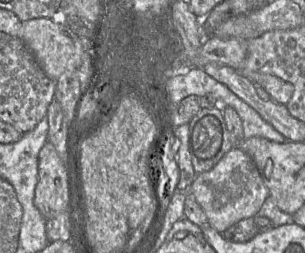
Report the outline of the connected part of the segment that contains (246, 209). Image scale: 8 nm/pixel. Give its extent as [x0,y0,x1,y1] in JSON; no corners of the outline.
[188,147,269,233]

